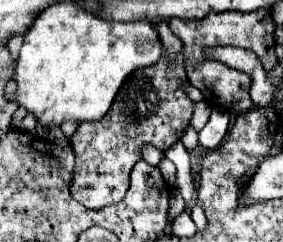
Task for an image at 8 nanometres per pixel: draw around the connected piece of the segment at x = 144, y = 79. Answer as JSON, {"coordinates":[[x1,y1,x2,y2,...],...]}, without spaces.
{"coordinates":[[183,50,173,60,167,54,161,54,159,62,155,62,147,68,135,70,123,82,123,88,117,92,113,106,103,120,83,122,77,128,77,132,73,134,75,176,73,176,73,184,71,184,71,194,77,202,85,204,87,208,103,208,103,206,121,202,129,188,129,174,131,174,133,166,141,160,141,146,151,144,157,150,165,152,171,144,181,140,185,128,189,126,189,120,193,116,193,106,195,106,195,102,183,90,185,82,187,82,187,76,185,76,185,66,183,66]]}

